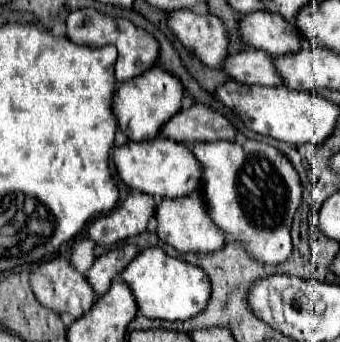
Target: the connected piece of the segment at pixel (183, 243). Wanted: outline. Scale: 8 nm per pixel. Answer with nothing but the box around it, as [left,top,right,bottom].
[157,194,225,252]

